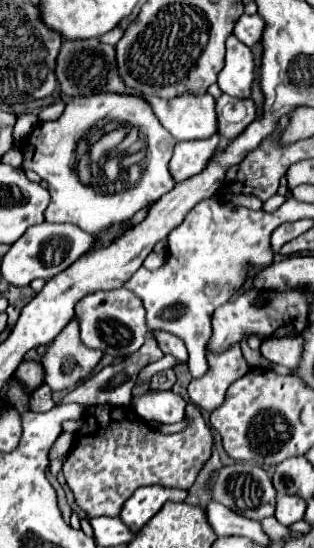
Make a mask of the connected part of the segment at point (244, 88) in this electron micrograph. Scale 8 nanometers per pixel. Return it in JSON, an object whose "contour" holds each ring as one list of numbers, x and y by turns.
{"contour":[[236,36,226,40,226,64,218,74,218,86,224,94,236,98,250,98,254,80,254,56]]}

